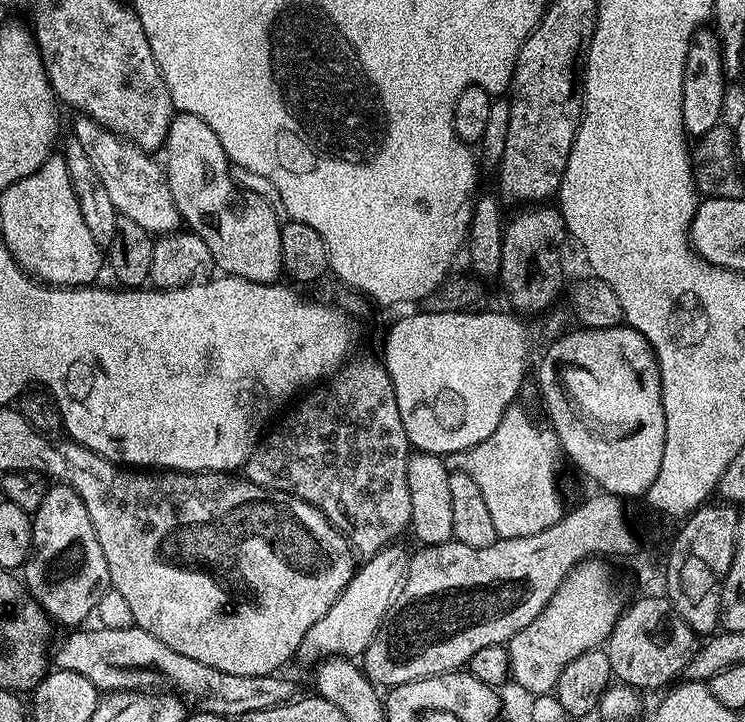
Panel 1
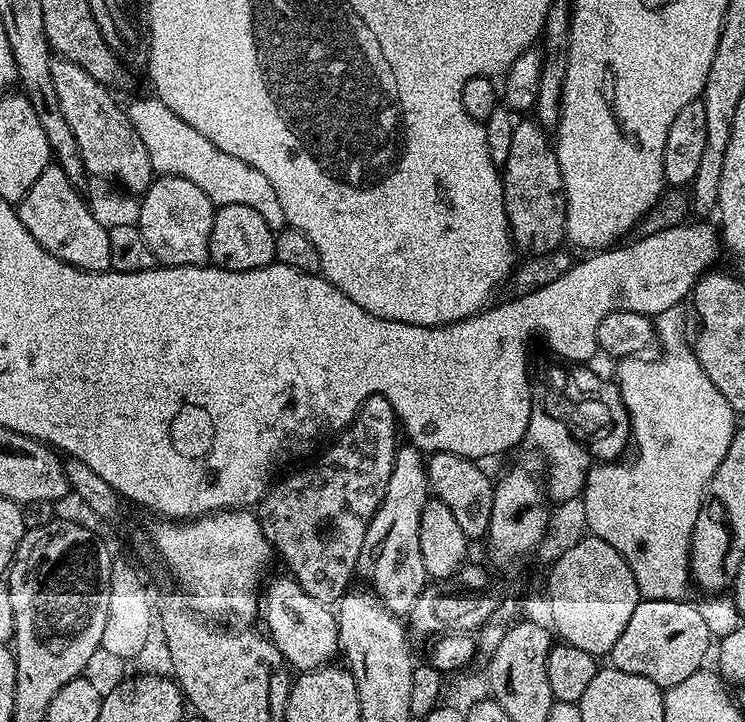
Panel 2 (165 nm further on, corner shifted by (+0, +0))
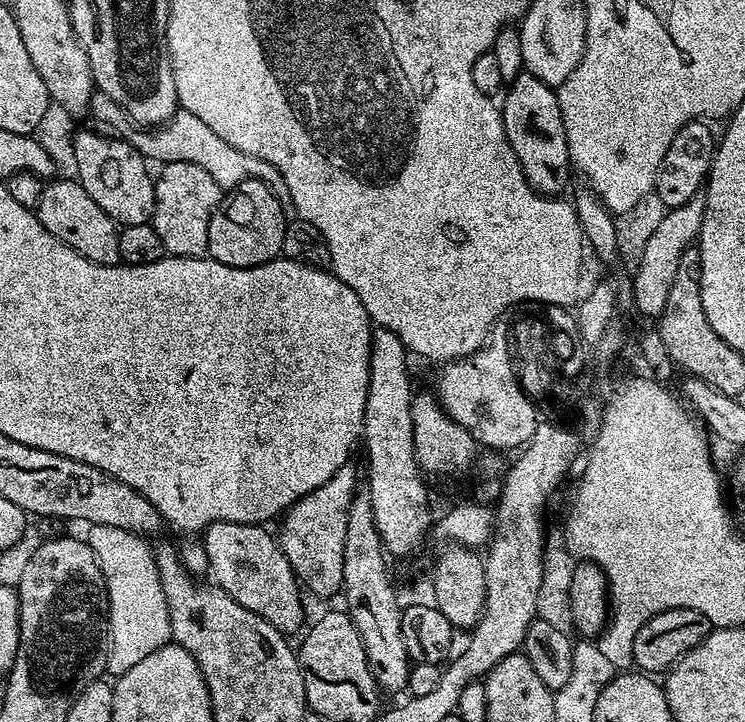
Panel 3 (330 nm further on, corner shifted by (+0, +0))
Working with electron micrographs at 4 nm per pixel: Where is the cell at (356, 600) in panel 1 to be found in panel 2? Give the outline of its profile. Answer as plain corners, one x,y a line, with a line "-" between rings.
411,442
397,447
390,486
366,530
360,551
359,575
369,580
377,596
398,617
407,617
408,611
418,602
430,577
422,566
422,550
418,546
418,526
422,510
430,498
426,460
420,449

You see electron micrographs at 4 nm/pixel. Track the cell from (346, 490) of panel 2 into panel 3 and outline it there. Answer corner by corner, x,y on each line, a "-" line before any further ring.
349,462
336,471
331,478
322,486
318,486
313,492
303,496
301,500
296,501
287,512
283,513
279,521
280,532
278,531
278,543
280,548
286,554
290,566
296,571
296,578
312,590
311,595
316,598
325,598
341,591
344,587
344,547
349,527
349,512
353,508
354,501
358,495
358,489
361,487
362,476
356,473
355,463

